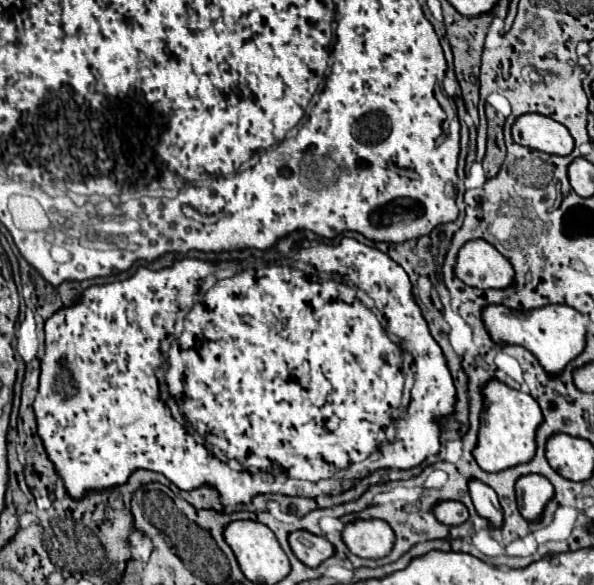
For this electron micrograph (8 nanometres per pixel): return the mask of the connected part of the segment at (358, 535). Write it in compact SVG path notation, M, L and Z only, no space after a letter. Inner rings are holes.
M372 519L346 525L342 531L342 539L354 555L364 559L382 559L392 551L396 535L388 527L388 523Z

